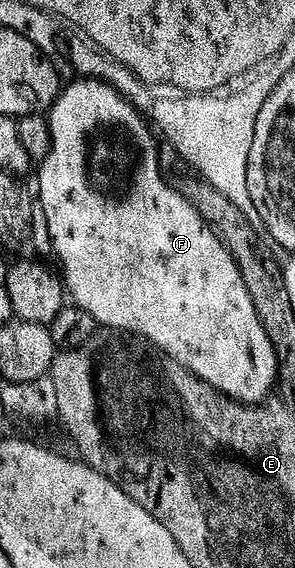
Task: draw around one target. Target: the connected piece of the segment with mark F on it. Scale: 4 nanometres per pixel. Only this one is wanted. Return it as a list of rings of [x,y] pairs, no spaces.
[[[79,78],[76,81],[76,84],[71,84],[68,88],[66,85],[60,91],[55,105],[49,109],[51,152],[38,165],[39,192],[37,188],[37,204],[41,209],[42,219],[43,216],[47,219],[45,227],[50,243],[55,243],[55,252],[63,263],[61,275],[70,299],[78,307],[89,310],[89,314],[93,314],[93,318],[104,329],[130,332],[146,338],[166,356],[172,356],[174,360],[181,362],[181,366],[185,366],[197,378],[209,382],[209,386],[213,386],[224,396],[240,400],[242,404],[264,403],[276,391],[279,363],[273,350],[273,342],[269,342],[269,334],[265,334],[265,326],[261,326],[261,318],[257,318],[253,298],[245,286],[245,278],[241,278],[241,270],[231,257],[230,250],[223,243],[220,233],[204,222],[190,200],[180,194],[178,187],[174,183],[167,184],[166,178],[163,177],[163,168],[159,165],[160,141],[152,125],[145,119],[144,113],[127,99],[124,93],[119,92],[112,84],[106,84],[104,80]]]

